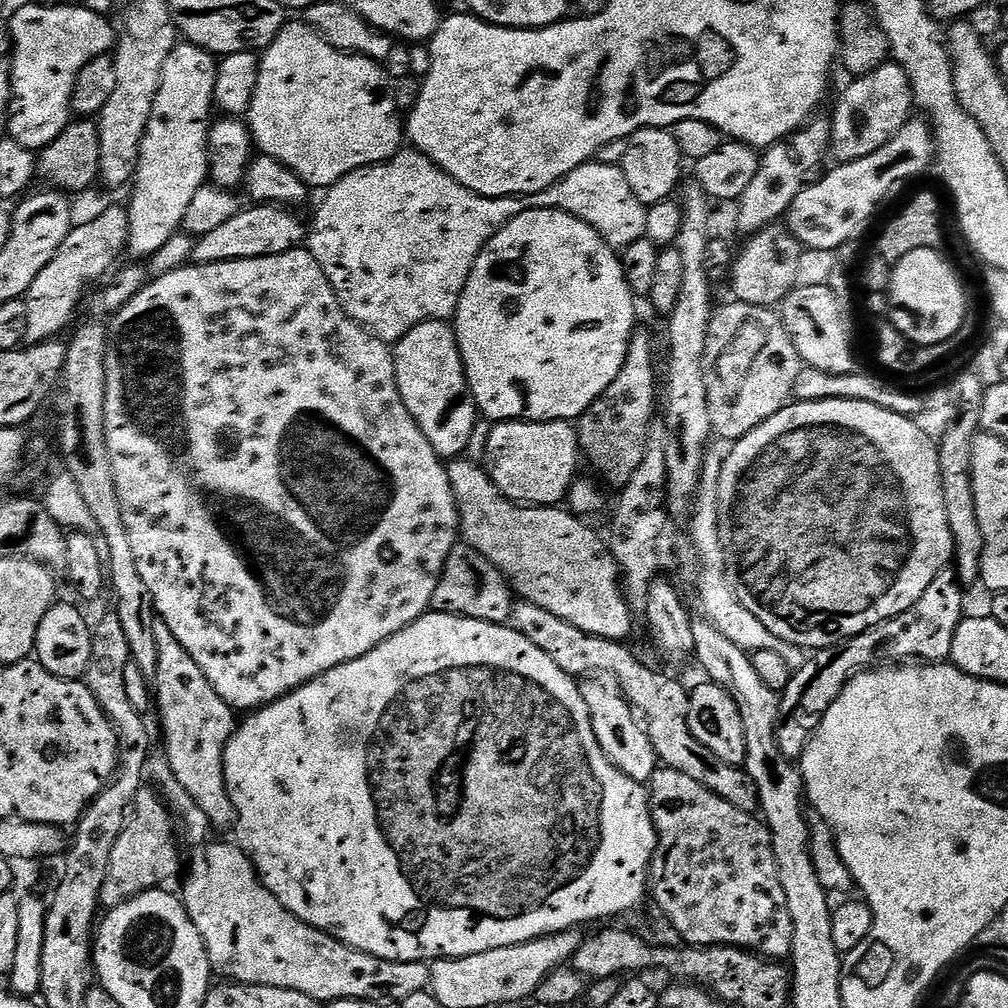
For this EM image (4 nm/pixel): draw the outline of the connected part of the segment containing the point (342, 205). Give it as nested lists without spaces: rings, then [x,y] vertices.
[[[401,150],[395,156],[391,156],[386,162],[371,164],[346,174],[346,178],[342,178],[337,184],[327,189],[325,196],[328,197],[321,202],[320,209],[316,212],[316,221],[310,224],[310,231],[306,236],[306,247],[318,262],[318,266],[322,266],[322,270],[326,274],[326,278],[338,298],[338,302],[344,307],[348,317],[359,322],[363,328],[368,329],[372,335],[383,340],[385,344],[392,346],[395,345],[396,341],[402,339],[407,332],[414,330],[414,326],[418,326],[422,322],[427,320],[448,322],[455,317],[456,307],[462,298],[462,290],[470,278],[472,267],[477,258],[479,258],[480,251],[491,242],[496,232],[500,231],[501,228],[505,228],[518,214],[529,212],[535,208],[553,208],[559,212],[568,212],[574,218],[578,218],[590,225],[613,250],[623,250],[626,246],[630,246],[630,242],[638,242],[645,239],[648,208],[642,202],[638,202],[634,190],[630,190],[630,182],[626,182],[626,174],[619,166],[615,163],[596,163],[589,162],[578,166],[571,174],[560,179],[557,184],[541,192],[536,192],[533,196],[480,196],[478,193],[470,191],[466,186],[462,186],[454,178],[450,178],[429,156],[424,156],[415,150]]]

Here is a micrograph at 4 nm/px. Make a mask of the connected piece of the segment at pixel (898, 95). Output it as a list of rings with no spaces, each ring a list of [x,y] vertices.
[[[894,62],[884,64],[865,76],[855,77],[852,85],[840,96],[836,109],[830,115],[832,125],[833,157],[841,164],[849,164],[851,160],[866,158],[866,154],[874,154],[874,150],[882,150],[898,130],[907,124],[914,112],[912,87],[906,74]]]

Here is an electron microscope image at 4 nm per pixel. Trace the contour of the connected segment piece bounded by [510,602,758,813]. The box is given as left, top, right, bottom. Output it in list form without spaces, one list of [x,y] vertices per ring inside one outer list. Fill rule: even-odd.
[[[517,603],[513,607],[510,624],[517,632],[530,638],[530,642],[534,642],[538,650],[550,654],[550,658],[554,658],[554,662],[558,662],[558,666],[562,666],[562,670],[568,676],[592,678],[600,674],[596,672],[605,672],[606,675],[613,676],[616,679],[615,687],[638,713],[656,751],[657,761],[663,767],[682,770],[682,774],[694,778],[694,782],[706,786],[706,790],[718,794],[718,798],[726,798],[726,802],[730,802],[730,806],[738,806],[738,810],[751,813],[757,811],[756,788],[747,771],[730,762],[722,762],[718,754],[706,750],[706,746],[702,746],[702,742],[694,738],[688,721],[690,692],[674,677],[667,676],[664,672],[655,672],[650,665],[643,664],[627,648],[627,643],[586,634],[578,630],[578,626],[570,626],[570,622],[558,618],[558,614],[550,614],[550,610],[542,610],[542,606],[537,604]]]

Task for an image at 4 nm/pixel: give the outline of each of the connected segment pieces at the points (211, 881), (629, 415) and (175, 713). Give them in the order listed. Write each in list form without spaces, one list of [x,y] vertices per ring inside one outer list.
[[[205,843],[200,853],[192,860],[192,865],[187,865],[186,875],[184,880],[184,892],[182,891],[182,899],[184,901],[184,909],[190,914],[190,918],[194,922],[194,926],[198,926],[198,934],[204,943],[204,949],[208,952],[208,957],[212,963],[213,969],[217,973],[220,972],[229,981],[238,984],[261,984],[262,986],[270,986],[271,988],[285,988],[286,990],[298,990],[302,994],[306,994],[310,998],[321,1002],[331,1002],[334,1000],[379,1000],[387,1002],[399,1002],[410,998],[410,994],[418,994],[425,991],[432,982],[431,967],[423,960],[415,960],[414,962],[398,962],[397,960],[383,960],[377,956],[371,956],[365,952],[360,952],[356,948],[351,948],[350,945],[344,944],[340,940],[335,940],[328,933],[318,930],[314,926],[310,926],[306,922],[302,922],[294,914],[290,914],[290,910],[286,910],[286,906],[282,906],[282,902],[278,902],[278,898],[274,898],[274,894],[270,894],[270,890],[256,874],[256,867],[252,861],[248,859],[247,852],[243,848],[232,844],[208,844]]]
[[[637,330],[632,333],[632,341],[626,350],[626,362],[622,362],[622,370],[618,370],[618,378],[614,378],[614,382],[610,382],[610,386],[606,386],[606,390],[600,395],[596,401],[592,403],[588,409],[580,415],[578,421],[578,435],[580,438],[580,450],[585,461],[592,463],[592,468],[609,484],[613,490],[619,490],[626,486],[626,482],[630,482],[630,478],[634,478],[634,470],[638,470],[638,466],[642,466],[642,458],[646,458],[646,450],[648,449],[648,439],[652,433],[652,422],[657,419],[658,404],[656,408],[656,348],[652,345],[652,336],[643,330]]]
[[[157,622],[154,638],[158,638],[158,674],[154,678],[154,708],[160,711],[160,728],[164,731],[164,752],[168,755],[166,766],[174,778],[190,794],[202,810],[209,825],[215,828],[233,827],[236,807],[230,798],[224,773],[224,751],[232,733],[238,727],[237,713],[210,686],[206,674],[190,658],[190,654],[174,638],[170,626]]]

